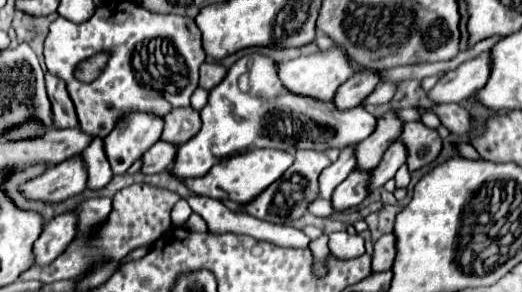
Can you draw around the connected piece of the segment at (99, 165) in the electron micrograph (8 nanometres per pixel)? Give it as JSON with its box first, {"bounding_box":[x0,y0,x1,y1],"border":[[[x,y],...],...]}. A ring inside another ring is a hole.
{"bounding_box":[82,138,114,190],"border":[[[94,138],[88,150],[82,152],[84,162],[88,166],[88,188],[90,190],[102,190],[108,186],[108,182],[114,178],[112,168],[108,166],[108,158],[102,148],[102,140]]]}

